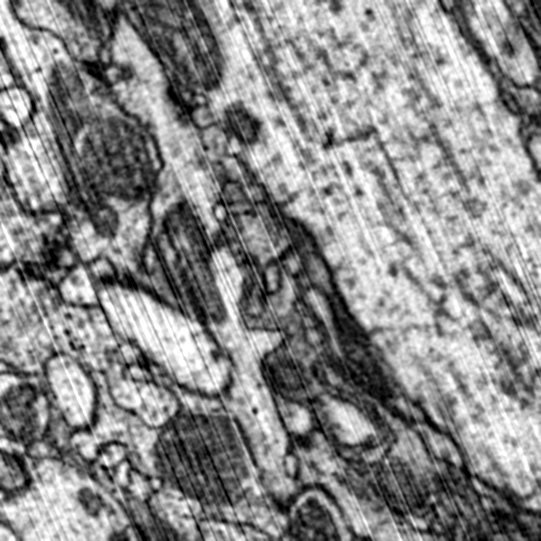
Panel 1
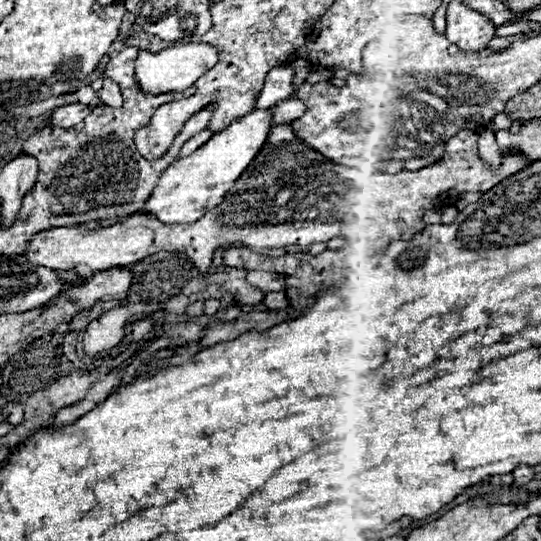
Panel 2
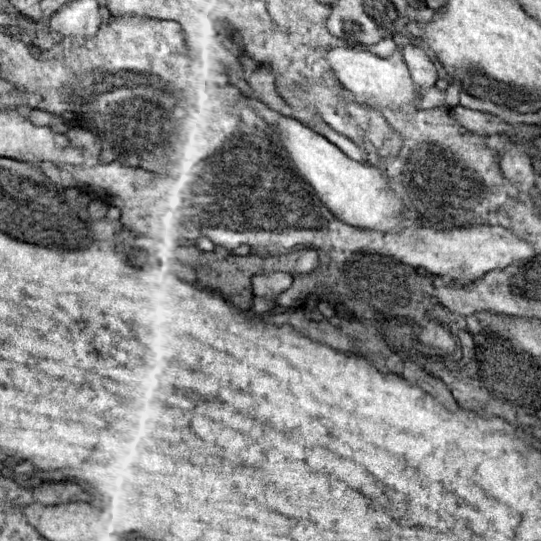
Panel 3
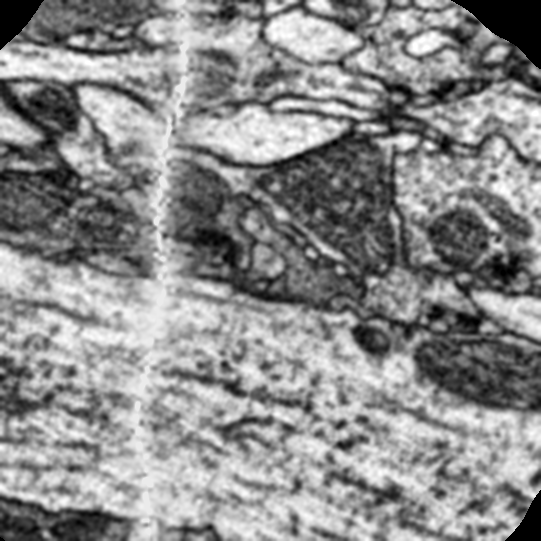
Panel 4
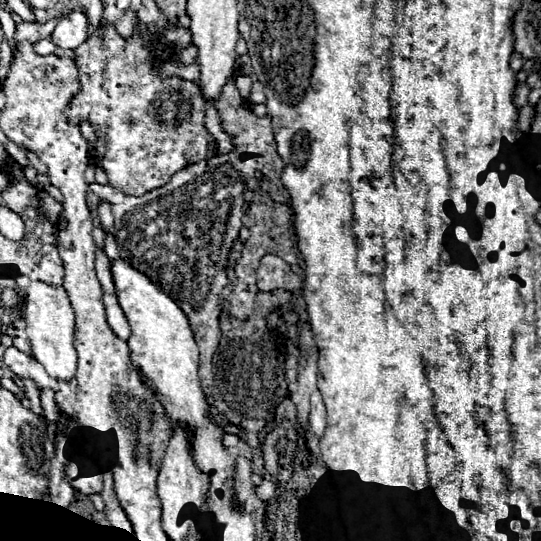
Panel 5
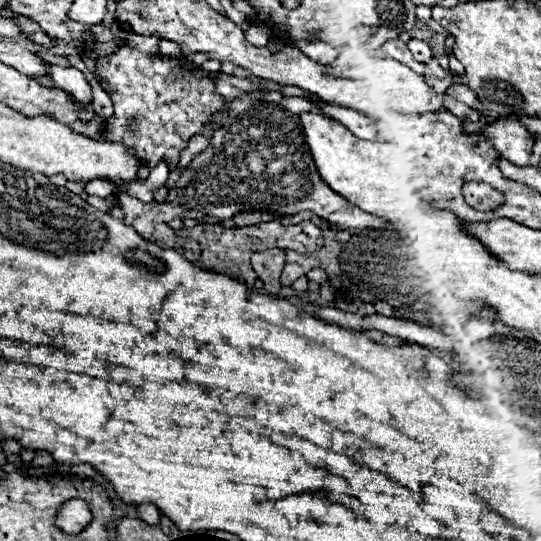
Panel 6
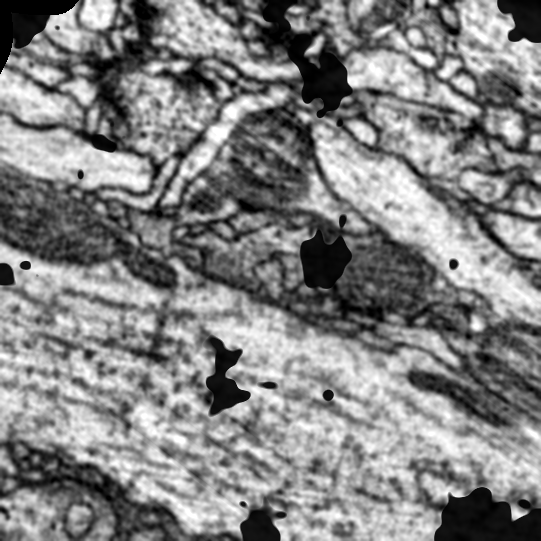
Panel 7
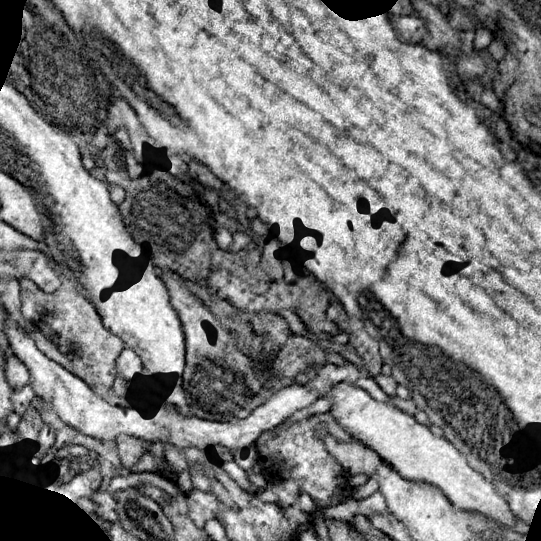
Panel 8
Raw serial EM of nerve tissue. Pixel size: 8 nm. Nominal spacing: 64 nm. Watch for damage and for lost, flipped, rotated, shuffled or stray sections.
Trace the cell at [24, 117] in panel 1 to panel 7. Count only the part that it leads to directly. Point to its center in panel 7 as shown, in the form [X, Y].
[98, 9]

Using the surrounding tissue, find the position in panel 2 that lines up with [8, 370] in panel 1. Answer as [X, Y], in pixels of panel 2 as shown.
[215, 2]

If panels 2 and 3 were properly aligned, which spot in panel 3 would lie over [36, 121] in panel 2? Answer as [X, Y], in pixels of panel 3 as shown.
[502, 124]

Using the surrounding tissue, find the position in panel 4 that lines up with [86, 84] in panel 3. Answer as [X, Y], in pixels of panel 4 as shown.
[526, 238]

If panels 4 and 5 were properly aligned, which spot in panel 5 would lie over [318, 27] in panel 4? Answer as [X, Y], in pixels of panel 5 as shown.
[38, 324]

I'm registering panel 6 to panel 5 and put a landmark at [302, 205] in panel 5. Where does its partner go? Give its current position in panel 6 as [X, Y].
[195, 277]

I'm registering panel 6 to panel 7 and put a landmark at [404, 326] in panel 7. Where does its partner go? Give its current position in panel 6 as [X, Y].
[401, 318]

